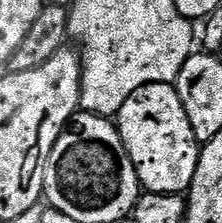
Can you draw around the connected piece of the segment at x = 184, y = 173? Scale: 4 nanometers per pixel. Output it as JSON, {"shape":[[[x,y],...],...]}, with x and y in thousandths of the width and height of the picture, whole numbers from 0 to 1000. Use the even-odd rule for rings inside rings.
{"shape":[[[671,377],[631,386],[559,475],[541,475],[523,525],[532,596],[613,744],[622,821],[662,861],[703,870],[820,870],[851,848],[865,798],[883,780],[901,650],[883,601],[865,601],[865,547],[847,547],[847,511],[829,511],[829,457],[811,457],[811,422],[784,377]]]}

